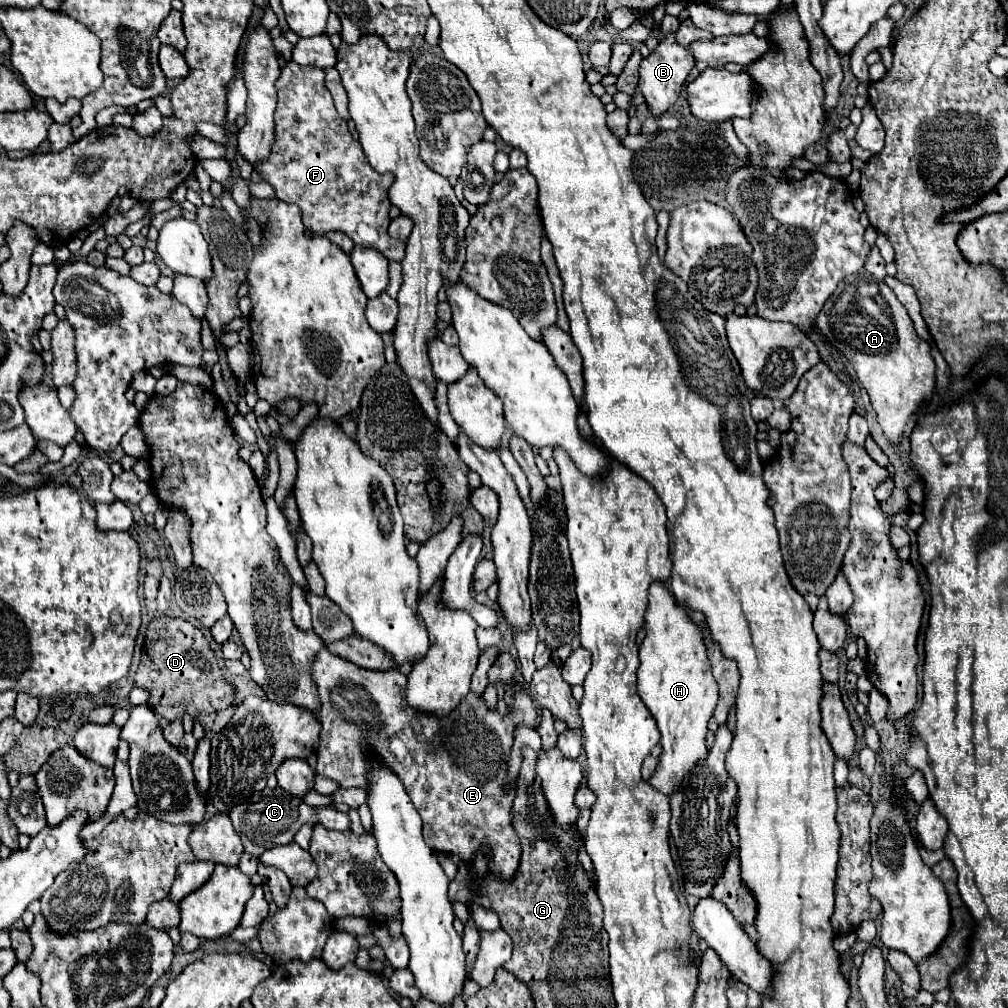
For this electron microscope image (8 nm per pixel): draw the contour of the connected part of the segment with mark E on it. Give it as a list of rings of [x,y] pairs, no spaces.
[[[323,647],[315,661],[311,679],[317,685],[319,701],[321,701],[321,737],[317,747],[317,773],[335,781],[339,787],[365,787],[365,773],[369,769],[367,755],[373,749],[375,755],[383,759],[383,763],[397,773],[403,781],[417,813],[423,819],[423,837],[425,843],[437,851],[447,855],[459,855],[461,861],[471,861],[473,853],[483,845],[491,845],[491,863],[489,871],[499,873],[503,879],[511,879],[517,871],[521,849],[519,837],[511,825],[511,805],[515,787],[507,793],[503,791],[505,783],[505,765],[513,747],[513,729],[517,723],[533,727],[537,723],[539,711],[535,703],[525,695],[521,685],[515,685],[515,711],[507,715],[491,713],[483,701],[469,693],[461,705],[445,719],[435,719],[429,715],[417,715],[413,709],[407,707],[405,701],[405,685],[407,677],[397,669],[391,671],[369,671],[361,669],[339,655],[333,655],[327,647]]]

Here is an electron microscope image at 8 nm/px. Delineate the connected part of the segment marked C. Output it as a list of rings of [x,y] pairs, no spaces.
[[[277,787],[277,789],[263,789],[261,793],[255,793],[255,797],[251,797],[251,801],[235,805],[231,809],[229,817],[231,817],[237,833],[243,839],[245,853],[255,855],[255,857],[259,857],[263,851],[275,847],[275,845],[291,843],[293,835],[297,833],[297,829],[305,821],[315,821],[315,823],[325,825],[327,829],[341,831],[341,833],[347,833],[349,825],[351,825],[347,813],[341,813],[341,811],[337,811],[333,807],[319,807],[319,809],[309,807],[299,797],[293,797],[293,795],[285,793],[281,787]]]

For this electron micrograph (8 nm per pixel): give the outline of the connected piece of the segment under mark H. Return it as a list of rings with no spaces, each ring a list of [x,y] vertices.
[[[651,583],[643,627],[645,639],[639,649],[641,667],[637,671],[637,693],[655,717],[663,745],[659,769],[649,783],[669,795],[677,789],[677,781],[707,753],[705,735],[707,721],[717,703],[717,681],[711,673],[711,661],[707,659],[703,627],[689,619],[687,607],[673,597],[667,583]]]

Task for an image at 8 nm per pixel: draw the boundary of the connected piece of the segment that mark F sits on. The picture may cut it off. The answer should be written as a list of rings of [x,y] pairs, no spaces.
[[[289,61],[281,67],[281,75],[275,81],[275,89],[279,95],[275,109],[275,143],[271,145],[267,161],[263,163],[257,161],[253,169],[261,175],[263,181],[273,185],[277,199],[301,207],[307,229],[321,235],[325,235],[327,231],[343,231],[353,243],[373,247],[389,261],[401,261],[405,253],[405,243],[389,237],[387,233],[387,227],[391,223],[389,219],[391,203],[387,191],[393,183],[393,175],[391,173],[381,175],[369,165],[361,143],[353,139],[345,119],[341,119],[333,109],[333,99],[329,97],[323,79],[325,73],[319,67],[299,65],[295,61]]]

